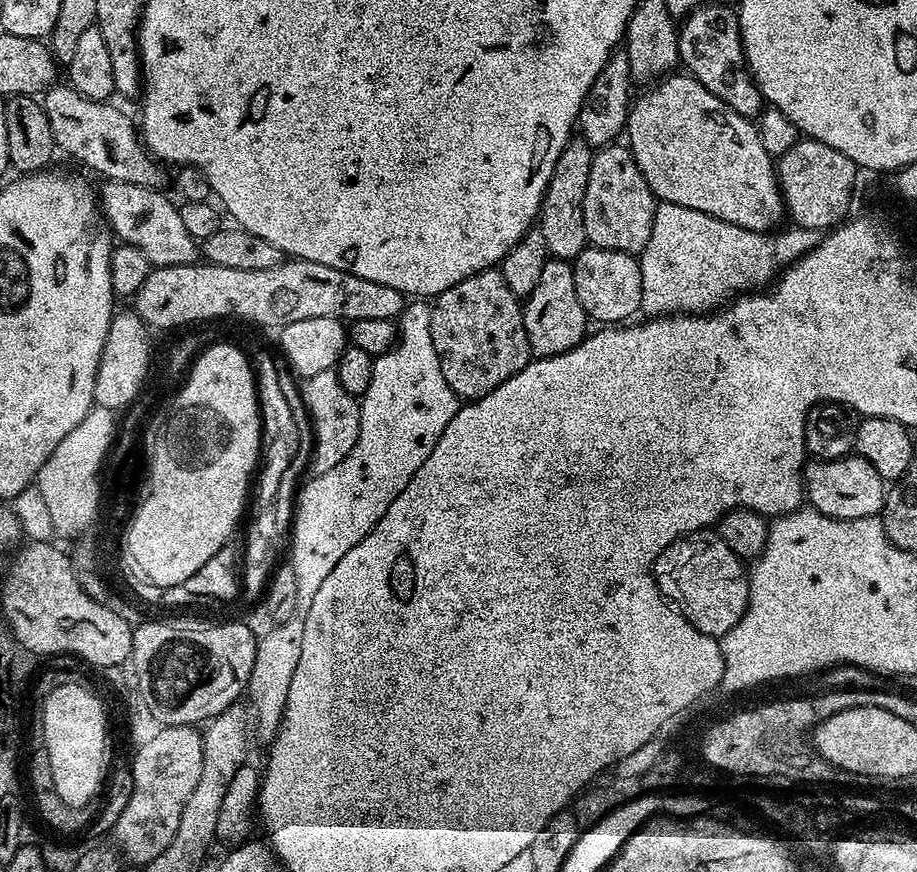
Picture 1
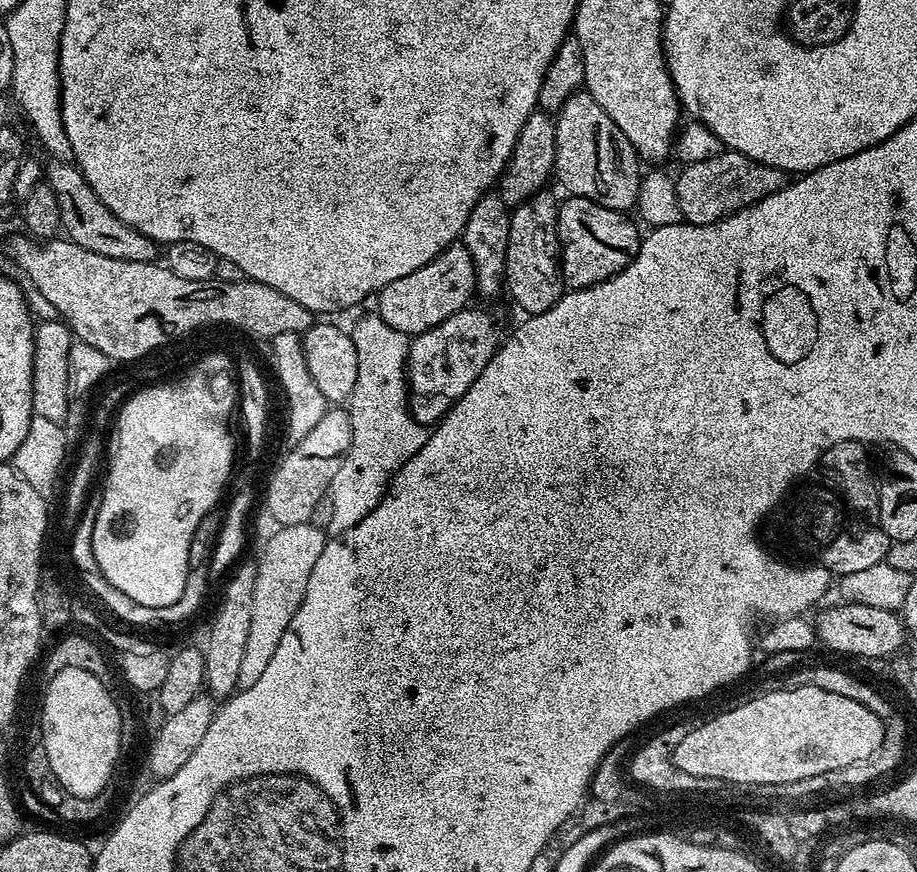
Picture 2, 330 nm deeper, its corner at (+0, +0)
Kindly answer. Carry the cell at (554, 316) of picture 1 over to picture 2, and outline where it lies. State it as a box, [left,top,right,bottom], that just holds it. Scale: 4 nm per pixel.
[504,192,566,316]

